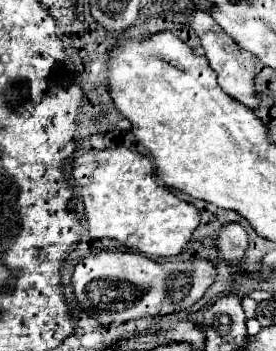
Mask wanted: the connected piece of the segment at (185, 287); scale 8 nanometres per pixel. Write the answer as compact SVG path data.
M101 251L85 257L73 271L71 287L81 309L107 323L123 323L137 317L157 317L189 309L215 281L215 267L205 259L185 263L157 263L139 253Z

